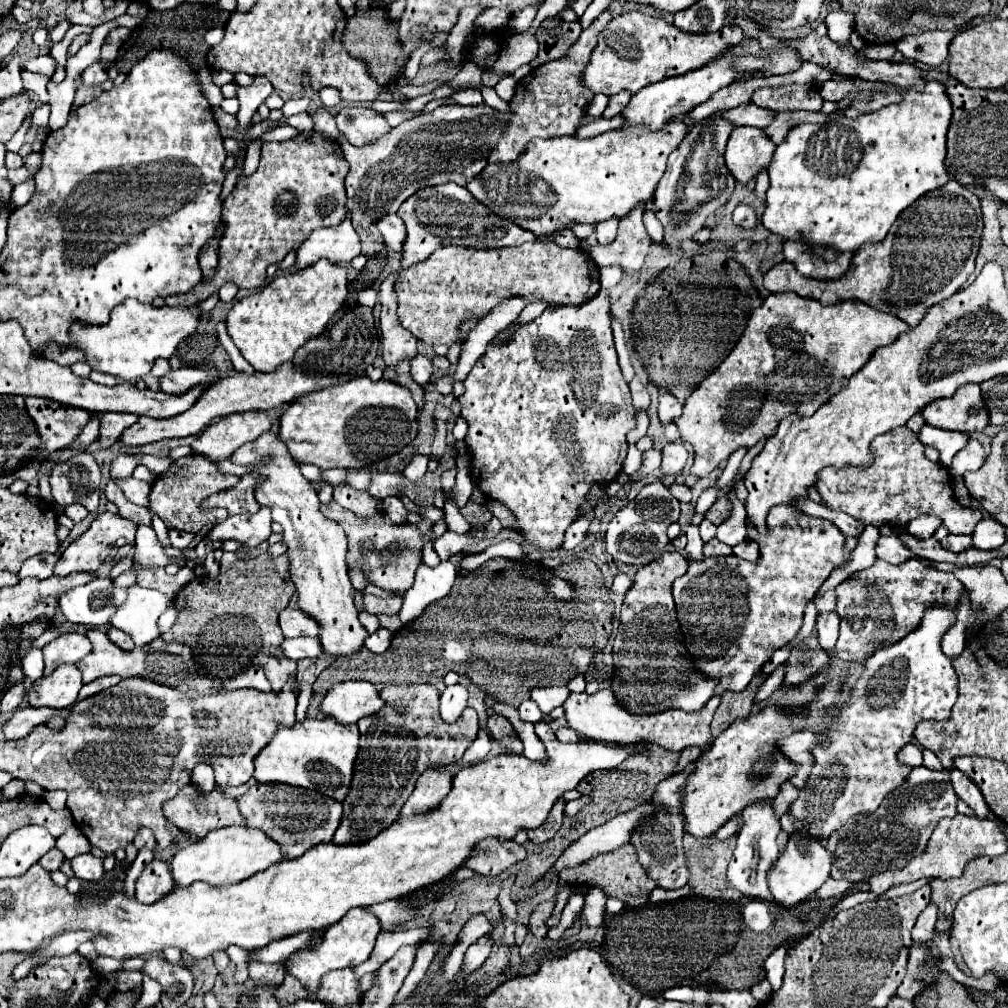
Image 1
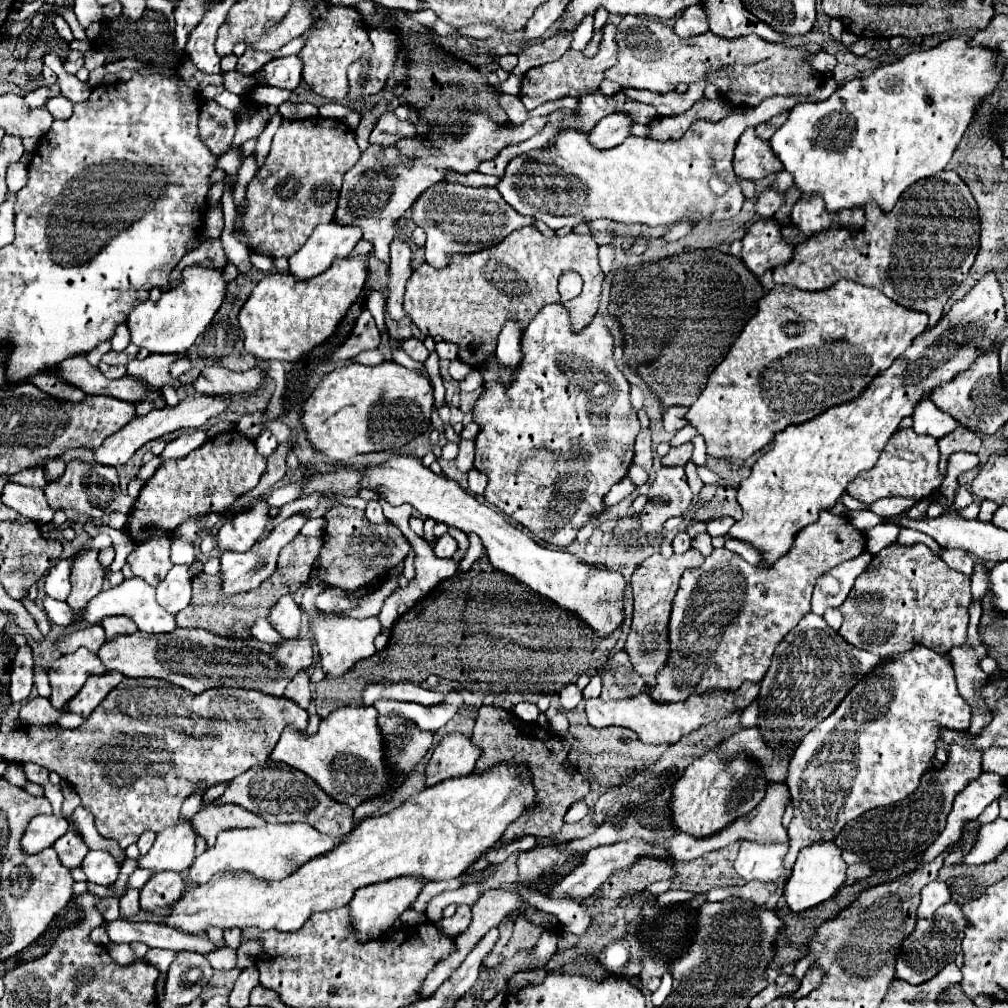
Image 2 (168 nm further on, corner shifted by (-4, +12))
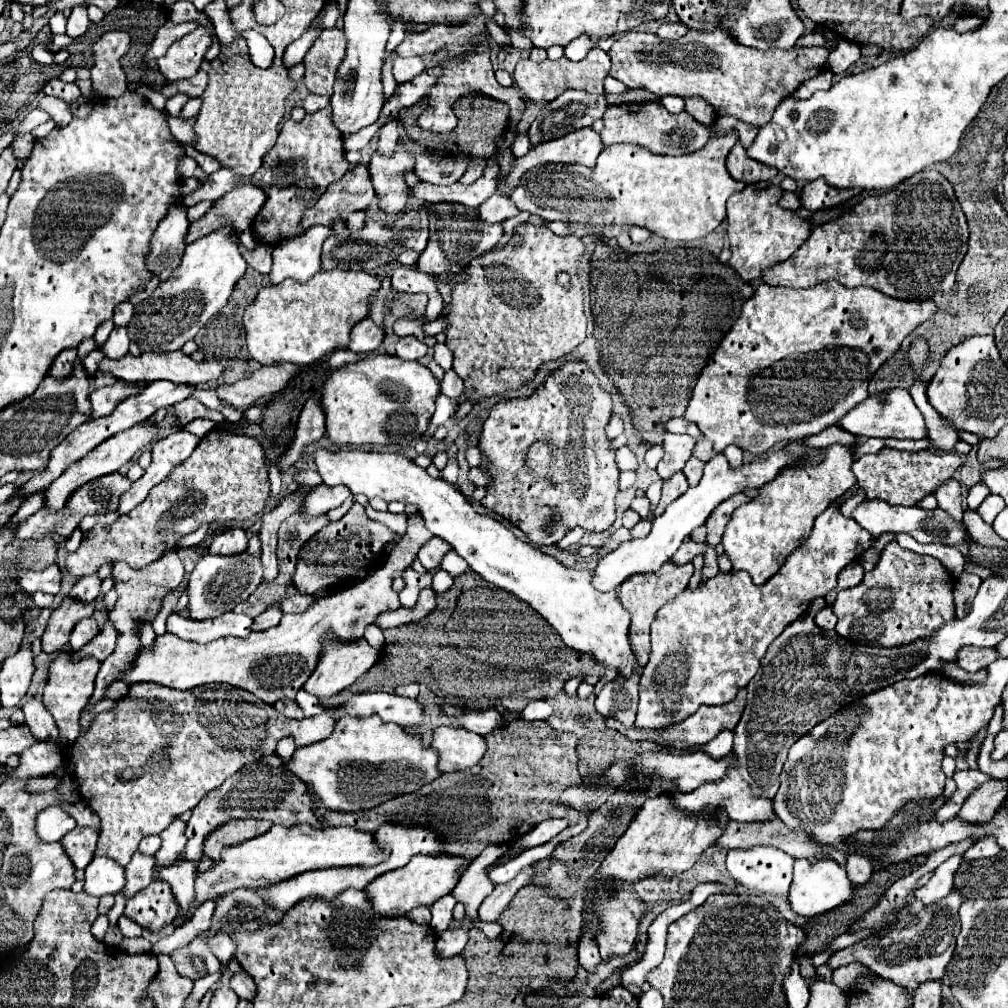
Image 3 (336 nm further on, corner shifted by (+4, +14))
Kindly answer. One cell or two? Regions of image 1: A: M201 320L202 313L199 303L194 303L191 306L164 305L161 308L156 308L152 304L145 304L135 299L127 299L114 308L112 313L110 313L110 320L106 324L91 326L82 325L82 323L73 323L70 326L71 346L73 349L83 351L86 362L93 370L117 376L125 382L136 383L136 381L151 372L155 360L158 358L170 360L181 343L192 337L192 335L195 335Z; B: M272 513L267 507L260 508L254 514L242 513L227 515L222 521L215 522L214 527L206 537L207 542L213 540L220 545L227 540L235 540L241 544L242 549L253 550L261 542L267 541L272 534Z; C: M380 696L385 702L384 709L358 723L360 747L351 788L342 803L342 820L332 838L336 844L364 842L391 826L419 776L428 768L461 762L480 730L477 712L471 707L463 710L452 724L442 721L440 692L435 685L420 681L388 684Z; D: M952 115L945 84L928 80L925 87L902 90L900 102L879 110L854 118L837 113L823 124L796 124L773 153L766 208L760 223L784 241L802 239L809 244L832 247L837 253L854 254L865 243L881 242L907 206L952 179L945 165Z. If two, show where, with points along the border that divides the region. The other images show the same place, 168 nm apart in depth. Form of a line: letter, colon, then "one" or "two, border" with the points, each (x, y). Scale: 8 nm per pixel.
A: one
B: one
C: one
D: one

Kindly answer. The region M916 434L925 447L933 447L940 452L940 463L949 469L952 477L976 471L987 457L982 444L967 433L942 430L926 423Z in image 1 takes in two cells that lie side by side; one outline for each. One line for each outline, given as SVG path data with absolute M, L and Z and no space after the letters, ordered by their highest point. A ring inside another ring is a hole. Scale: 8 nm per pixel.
M927 423L918 429L916 434L925 447L933 447L940 452L940 463L945 468L950 467L955 454L968 444L970 438L967 433L942 430Z
M969 438L968 444L955 454L948 468L949 473L952 477L962 477L966 472L976 471L984 463L986 457L982 444L974 438Z

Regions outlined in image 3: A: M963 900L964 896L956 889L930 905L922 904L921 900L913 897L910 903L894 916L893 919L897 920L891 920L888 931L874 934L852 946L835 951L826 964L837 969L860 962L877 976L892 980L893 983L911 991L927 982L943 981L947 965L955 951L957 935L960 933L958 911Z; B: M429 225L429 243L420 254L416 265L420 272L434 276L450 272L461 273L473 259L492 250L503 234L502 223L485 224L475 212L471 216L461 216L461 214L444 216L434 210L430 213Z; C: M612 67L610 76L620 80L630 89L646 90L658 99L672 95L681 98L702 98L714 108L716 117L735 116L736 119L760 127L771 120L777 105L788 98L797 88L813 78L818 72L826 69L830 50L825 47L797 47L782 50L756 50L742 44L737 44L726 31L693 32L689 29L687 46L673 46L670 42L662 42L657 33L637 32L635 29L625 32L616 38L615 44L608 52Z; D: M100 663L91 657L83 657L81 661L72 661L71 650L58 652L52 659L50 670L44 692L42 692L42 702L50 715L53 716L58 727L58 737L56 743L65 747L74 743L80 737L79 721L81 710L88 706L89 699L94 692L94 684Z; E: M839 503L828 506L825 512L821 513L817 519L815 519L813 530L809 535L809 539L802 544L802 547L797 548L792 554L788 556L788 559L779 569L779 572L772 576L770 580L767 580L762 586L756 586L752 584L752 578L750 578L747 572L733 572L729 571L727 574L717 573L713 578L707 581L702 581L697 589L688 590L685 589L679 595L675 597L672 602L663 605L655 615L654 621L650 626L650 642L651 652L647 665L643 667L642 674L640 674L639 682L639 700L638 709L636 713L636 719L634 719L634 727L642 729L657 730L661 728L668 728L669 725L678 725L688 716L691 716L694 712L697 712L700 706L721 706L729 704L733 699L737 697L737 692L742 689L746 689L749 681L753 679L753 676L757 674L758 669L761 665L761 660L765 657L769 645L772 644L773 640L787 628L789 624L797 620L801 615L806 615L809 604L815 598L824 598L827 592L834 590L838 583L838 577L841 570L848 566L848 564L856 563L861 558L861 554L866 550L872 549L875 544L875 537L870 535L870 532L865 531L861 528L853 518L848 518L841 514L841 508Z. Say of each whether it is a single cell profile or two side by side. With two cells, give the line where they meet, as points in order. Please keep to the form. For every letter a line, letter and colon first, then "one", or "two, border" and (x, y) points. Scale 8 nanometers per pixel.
A: one
B: one
C: one
D: one
E: one

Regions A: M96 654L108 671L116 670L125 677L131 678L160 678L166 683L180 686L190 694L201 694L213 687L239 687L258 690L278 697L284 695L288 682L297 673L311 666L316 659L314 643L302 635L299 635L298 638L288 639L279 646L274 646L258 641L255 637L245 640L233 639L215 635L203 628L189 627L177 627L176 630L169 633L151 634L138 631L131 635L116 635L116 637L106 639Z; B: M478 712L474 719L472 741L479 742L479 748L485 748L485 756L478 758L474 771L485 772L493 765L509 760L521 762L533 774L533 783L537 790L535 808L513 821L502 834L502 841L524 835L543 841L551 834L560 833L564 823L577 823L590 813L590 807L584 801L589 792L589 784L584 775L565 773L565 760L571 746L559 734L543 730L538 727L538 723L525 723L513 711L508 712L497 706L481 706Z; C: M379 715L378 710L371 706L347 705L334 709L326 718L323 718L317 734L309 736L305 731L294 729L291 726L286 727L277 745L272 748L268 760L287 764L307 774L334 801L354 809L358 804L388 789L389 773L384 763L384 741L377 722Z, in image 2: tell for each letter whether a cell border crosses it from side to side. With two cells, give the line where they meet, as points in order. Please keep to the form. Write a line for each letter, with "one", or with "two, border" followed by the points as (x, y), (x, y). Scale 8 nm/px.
A: one
B: two, border (583, 800), (575, 801), (568, 808), (563, 816), (564, 822)
C: one

